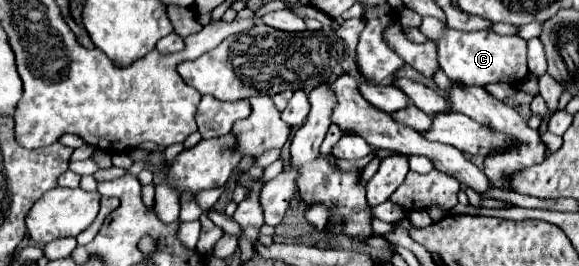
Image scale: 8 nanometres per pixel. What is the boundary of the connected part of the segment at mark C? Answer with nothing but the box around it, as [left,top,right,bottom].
[418,17,528,85]

